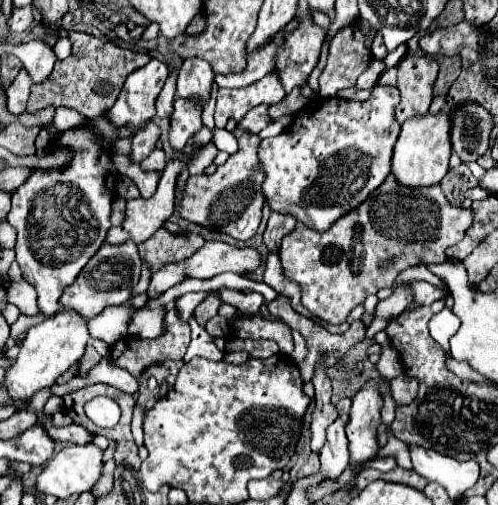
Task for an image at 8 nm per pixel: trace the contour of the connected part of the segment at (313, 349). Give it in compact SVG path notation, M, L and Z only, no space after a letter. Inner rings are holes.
M279 296L275 302L269 302L267 308L269 308L269 312L273 312L273 316L279 316L291 330L297 330L297 332L307 340L307 356L301 363L297 364L304 382L309 382L309 380L313 378L316 364L320 361L322 356L325 358L325 360L323 360L325 368L331 368L351 346L355 346L357 342L361 342L361 340L365 338L365 326L363 326L359 320L353 322L353 324L349 326L349 330L345 330L343 334L331 334L331 332L327 332L317 320L311 320L311 318L305 318L305 316L297 314L297 312L291 308L291 304L289 304L289 300L287 300L285 296Z

